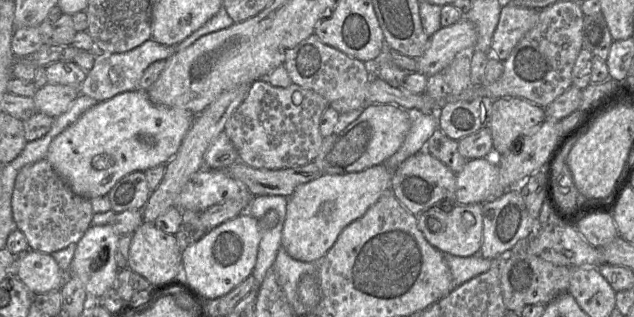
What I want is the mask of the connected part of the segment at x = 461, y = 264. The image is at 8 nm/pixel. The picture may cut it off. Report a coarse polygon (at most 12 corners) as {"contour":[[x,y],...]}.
{"contour":[[443,253],[453,288],[497,266],[480,254],[459,257]]}

